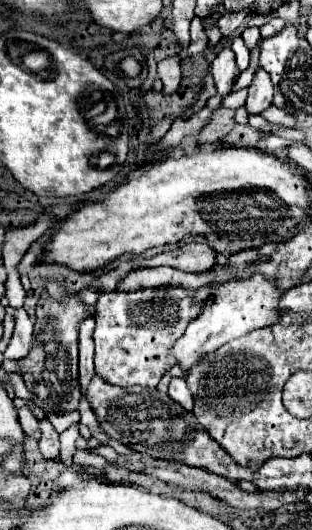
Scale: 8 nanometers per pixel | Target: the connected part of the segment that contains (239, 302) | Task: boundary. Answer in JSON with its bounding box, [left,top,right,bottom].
[170,275,282,373]

